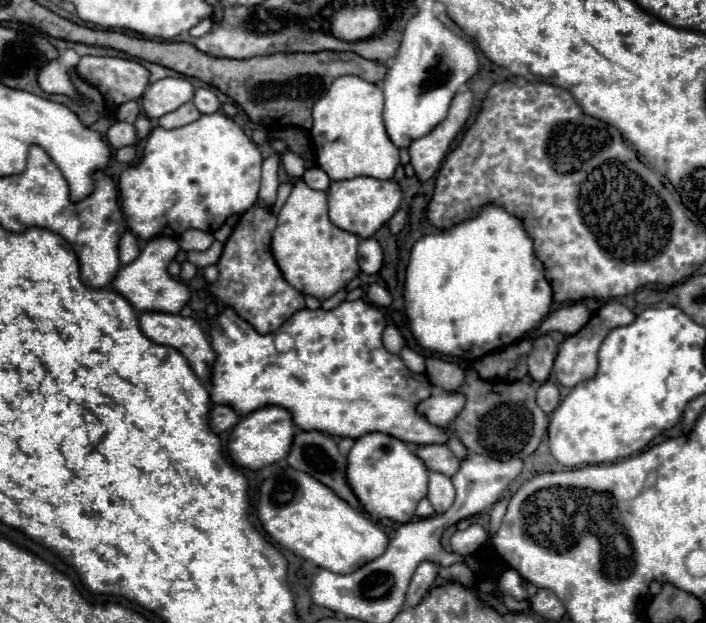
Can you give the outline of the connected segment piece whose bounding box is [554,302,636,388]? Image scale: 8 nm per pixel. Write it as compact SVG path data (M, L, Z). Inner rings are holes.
M620 302L602 304L600 310L592 314L590 322L580 332L576 332L574 336L568 336L562 342L562 346L558 350L558 356L556 356L556 362L554 362L554 372L556 372L558 382L562 386L566 386L566 388L574 388L576 384L580 384L584 380L594 378L596 370L598 370L598 348L600 348L602 340L608 336L610 330L626 326L626 324L632 324L634 320L636 320L634 312L630 312L624 304L620 304Z

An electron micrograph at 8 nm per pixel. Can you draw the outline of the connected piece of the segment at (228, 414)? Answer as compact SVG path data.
M212 406L210 420L208 420L212 432L222 434L222 432L230 430L236 422L238 422L238 416L234 420L234 410L232 408L228 408L228 406Z

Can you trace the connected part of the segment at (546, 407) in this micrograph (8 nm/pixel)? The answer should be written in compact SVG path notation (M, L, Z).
M544 382L544 384L538 388L538 398L536 398L536 402L538 402L538 406L540 406L546 414L550 414L550 412L558 406L558 402L560 402L560 394L558 394L556 384L554 384L554 382Z

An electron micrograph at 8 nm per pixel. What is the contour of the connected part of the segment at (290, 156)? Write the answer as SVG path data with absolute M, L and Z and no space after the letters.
M282 148L282 150L278 150L280 152L280 160L282 160L282 166L284 166L284 170L286 170L286 174L292 178L292 180L298 180L298 178L302 178L302 174L304 174L304 160L298 156L298 154L294 154L294 152L290 152L288 148Z

